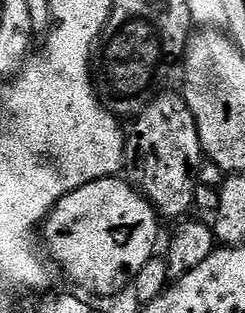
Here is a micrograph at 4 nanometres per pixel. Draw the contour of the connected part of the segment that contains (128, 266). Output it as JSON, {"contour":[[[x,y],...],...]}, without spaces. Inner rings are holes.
{"contour":[[[109,176],[94,180],[58,200],[42,223],[42,238],[52,245],[55,265],[64,269],[70,281],[96,294],[116,294],[119,290],[127,291],[132,279],[157,253],[156,237],[160,234],[160,223],[157,210],[138,190],[133,189],[123,177]]]}

